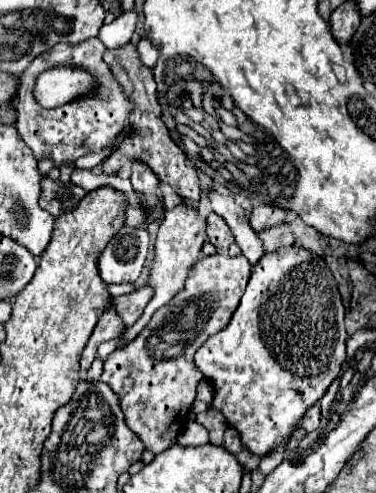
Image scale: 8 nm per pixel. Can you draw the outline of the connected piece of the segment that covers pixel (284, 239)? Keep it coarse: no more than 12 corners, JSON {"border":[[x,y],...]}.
{"border":[[287,223],[261,231],[267,253],[295,243]]}

